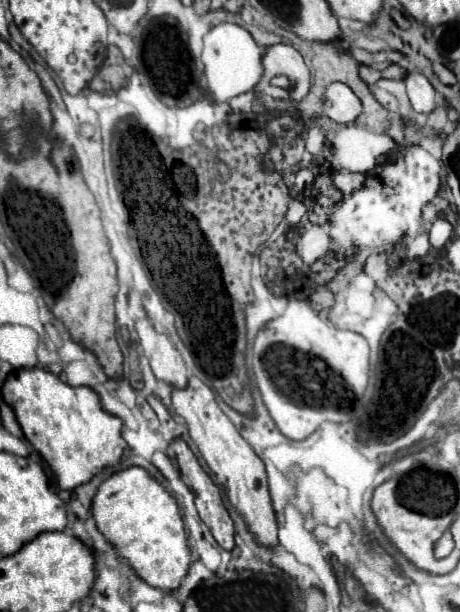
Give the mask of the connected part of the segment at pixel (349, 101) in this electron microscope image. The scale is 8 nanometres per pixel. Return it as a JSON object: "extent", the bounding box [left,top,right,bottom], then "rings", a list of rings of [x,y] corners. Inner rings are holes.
{"extent":[323,82,363,124],"rings":[[[335,82],[327,88],[325,92],[325,104],[323,104],[323,112],[325,116],[329,116],[333,122],[337,124],[349,124],[355,122],[359,118],[363,110],[361,100],[351,92],[351,88],[347,88],[341,82]]]}

